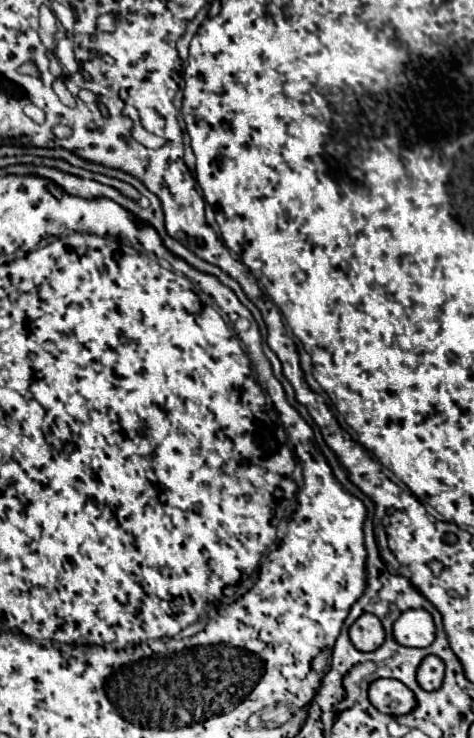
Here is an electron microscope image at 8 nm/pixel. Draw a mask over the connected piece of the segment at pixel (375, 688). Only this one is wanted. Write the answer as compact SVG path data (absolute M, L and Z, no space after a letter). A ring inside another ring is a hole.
M375 679L369 685L369 701L375 709L387 715L405 715L415 707L415 695L395 679ZM397 701L397 707L393 709L393 703Z

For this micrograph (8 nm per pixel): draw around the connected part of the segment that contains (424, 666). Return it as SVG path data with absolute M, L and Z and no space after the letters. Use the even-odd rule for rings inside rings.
M427 655L417 669L417 681L425 691L435 691L443 683L443 673L445 673L443 661L435 655Z

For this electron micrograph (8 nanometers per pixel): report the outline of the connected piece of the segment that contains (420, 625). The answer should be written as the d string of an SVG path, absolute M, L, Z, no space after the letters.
M409 609L395 621L393 637L403 647L427 647L435 639L433 617L425 609Z

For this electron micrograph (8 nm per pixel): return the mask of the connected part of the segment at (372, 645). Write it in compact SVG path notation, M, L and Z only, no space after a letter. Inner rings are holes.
M363 613L351 627L349 637L355 649L375 651L385 641L385 629L373 613Z

